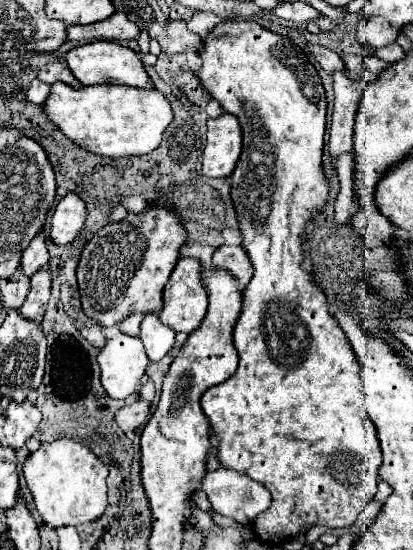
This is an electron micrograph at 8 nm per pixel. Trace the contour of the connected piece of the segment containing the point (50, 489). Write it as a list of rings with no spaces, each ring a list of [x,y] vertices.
[[[60,438],[54,442],[40,444],[24,462],[24,480],[32,492],[34,506],[42,516],[44,524],[52,528],[80,526],[100,518],[108,506],[106,500],[106,478],[108,466],[86,446],[72,438]]]

